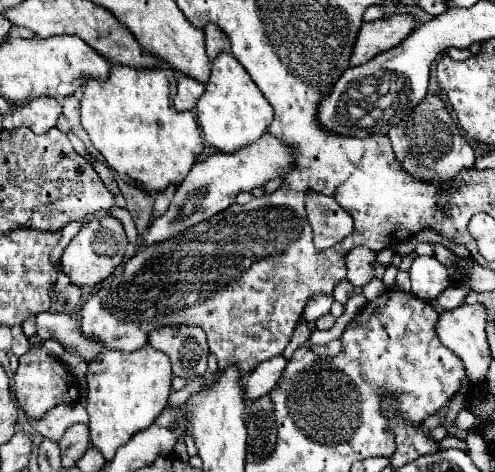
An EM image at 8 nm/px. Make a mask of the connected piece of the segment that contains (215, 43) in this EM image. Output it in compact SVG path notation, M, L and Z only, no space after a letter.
M206 25L204 33L206 33L206 55L210 57L210 61L214 61L222 51L230 51L230 41L218 25Z

